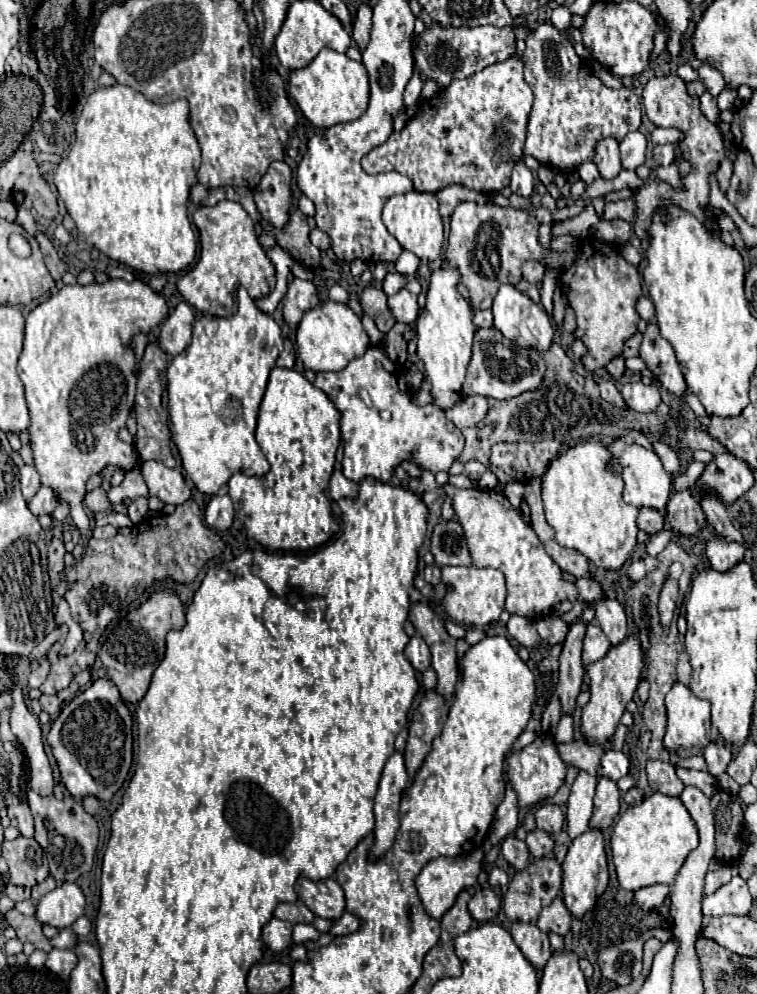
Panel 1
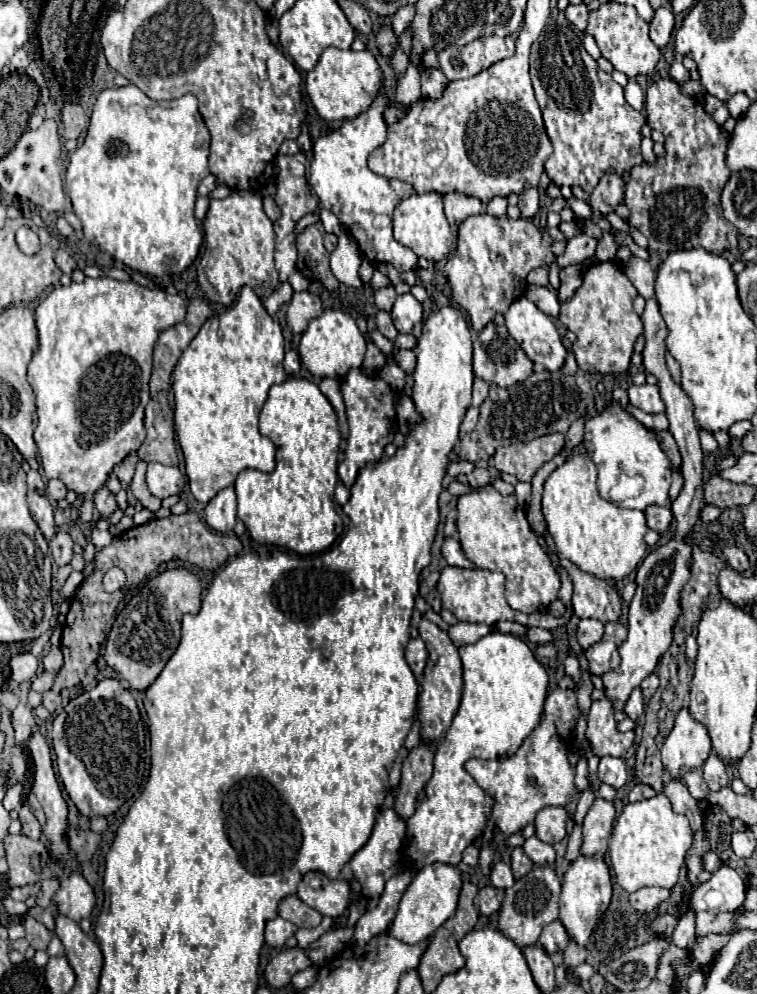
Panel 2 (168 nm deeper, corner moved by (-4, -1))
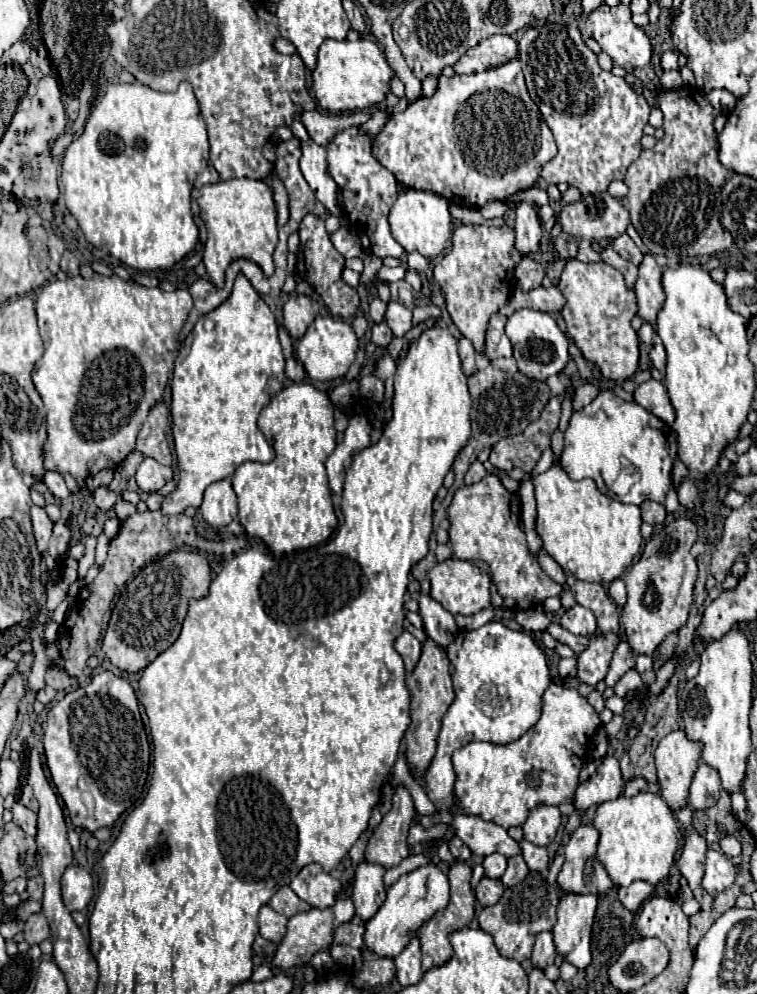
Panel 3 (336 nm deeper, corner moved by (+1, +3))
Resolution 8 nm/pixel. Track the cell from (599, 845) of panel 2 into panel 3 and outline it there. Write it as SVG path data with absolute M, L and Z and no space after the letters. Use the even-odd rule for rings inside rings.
M581 824L565 846L565 864L557 876L563 892L599 892L603 896L613 882L605 866L597 860L599 830L593 824Z

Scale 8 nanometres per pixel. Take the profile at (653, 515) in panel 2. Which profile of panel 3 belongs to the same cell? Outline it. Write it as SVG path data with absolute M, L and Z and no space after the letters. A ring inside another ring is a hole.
M643 502L641 516L643 516L643 522L647 524L663 524L667 518L667 510L659 502Z

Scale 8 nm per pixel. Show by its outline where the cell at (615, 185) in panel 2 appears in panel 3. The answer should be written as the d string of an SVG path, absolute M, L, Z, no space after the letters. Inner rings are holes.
M601 192L589 200L579 200L579 202L563 206L561 224L563 224L563 232L573 234L579 240L579 252L575 258L581 262L599 262L601 260L599 252L591 250L591 240L601 242L605 238L617 238L619 234L623 234L625 228L629 226L629 212L609 192Z

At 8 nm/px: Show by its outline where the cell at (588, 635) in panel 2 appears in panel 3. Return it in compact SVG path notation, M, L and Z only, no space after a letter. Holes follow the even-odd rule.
M575 604L571 610L567 610L563 614L561 626L577 636L591 636L597 630L597 622L595 622L593 612L589 608L579 606L579 604Z

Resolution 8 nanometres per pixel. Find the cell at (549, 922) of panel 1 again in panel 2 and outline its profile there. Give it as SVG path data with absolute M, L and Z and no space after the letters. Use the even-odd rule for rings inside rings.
M558 920L552 922L552 924L548 924L548 926L542 930L538 944L548 952L548 956L552 956L554 952L562 952L562 950L568 946L566 928L564 928Z

